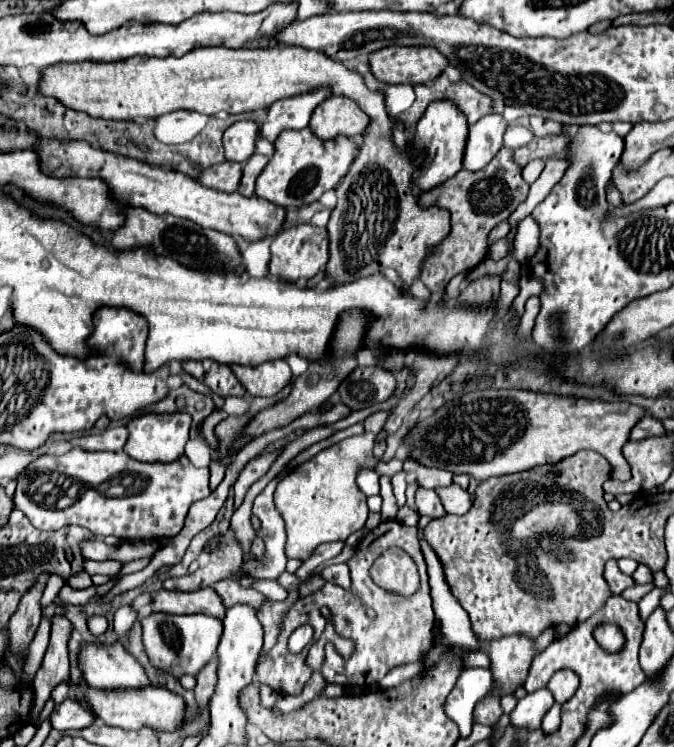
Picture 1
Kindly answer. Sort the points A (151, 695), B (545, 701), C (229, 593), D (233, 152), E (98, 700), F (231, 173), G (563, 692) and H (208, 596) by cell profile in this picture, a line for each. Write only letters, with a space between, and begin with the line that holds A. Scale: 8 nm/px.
A E
B
C
D
F
G
H

